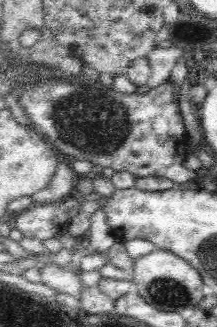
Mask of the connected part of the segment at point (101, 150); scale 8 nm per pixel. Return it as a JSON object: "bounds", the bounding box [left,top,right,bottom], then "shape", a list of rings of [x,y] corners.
{"bounds":[19,77,195,187],"shape":[[[23,77],[24,86],[19,89],[19,102],[29,113],[31,125],[36,132],[45,137],[61,156],[86,159],[102,167],[110,167],[114,171],[128,171],[136,178],[164,178],[171,181],[174,187],[192,180],[195,176],[195,172],[188,170],[184,163],[188,152],[186,132],[179,104],[173,100],[173,88],[169,81],[146,94],[126,95],[112,88],[74,79],[64,82],[47,80],[29,86],[28,79]]]}

